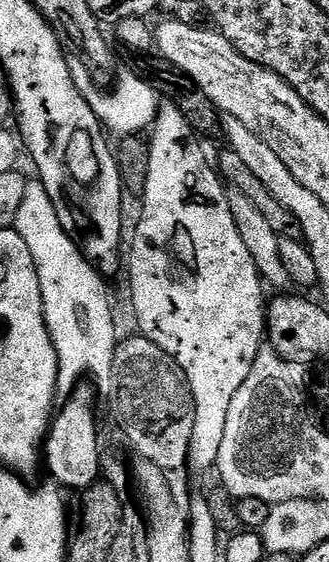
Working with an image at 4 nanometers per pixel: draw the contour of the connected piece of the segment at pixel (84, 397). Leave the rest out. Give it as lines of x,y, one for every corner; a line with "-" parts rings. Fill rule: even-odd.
80,383
66,399
67,405
58,411
50,425
43,454
45,464
49,466
50,477
64,489
82,490
98,481
102,473
100,468
100,450
97,418
95,416
95,390
90,383

